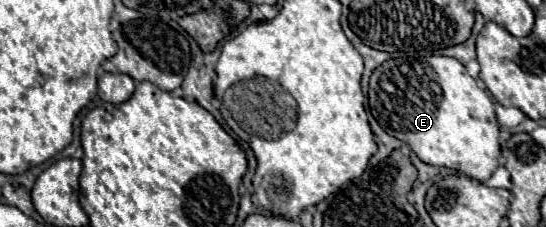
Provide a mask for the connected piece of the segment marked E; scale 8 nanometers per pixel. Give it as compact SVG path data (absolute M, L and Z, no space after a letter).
M391 58L383 62L369 80L369 108L379 126L409 144L425 164L447 166L479 182L489 180L499 166L501 146L495 104L455 58Z

